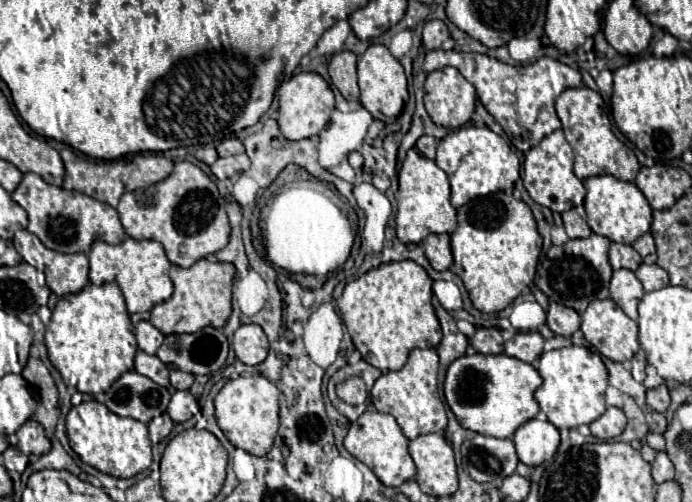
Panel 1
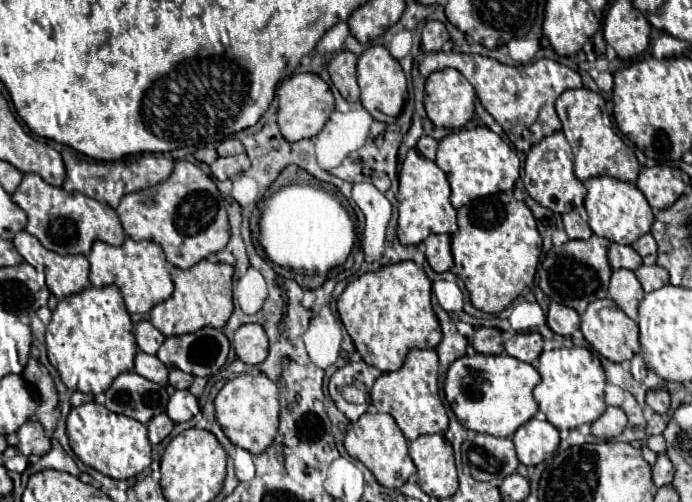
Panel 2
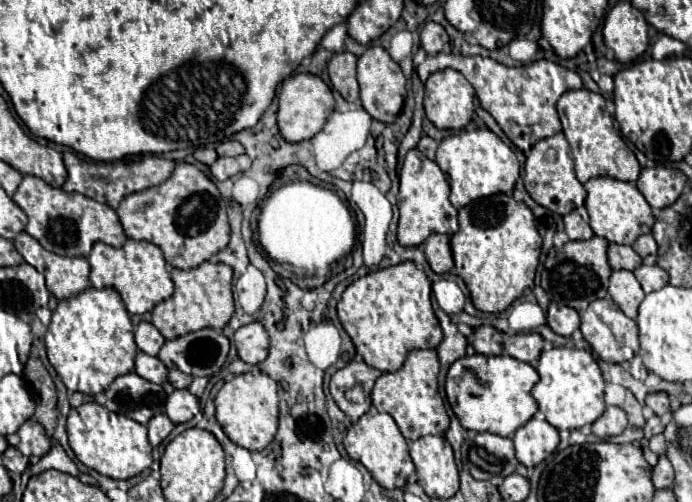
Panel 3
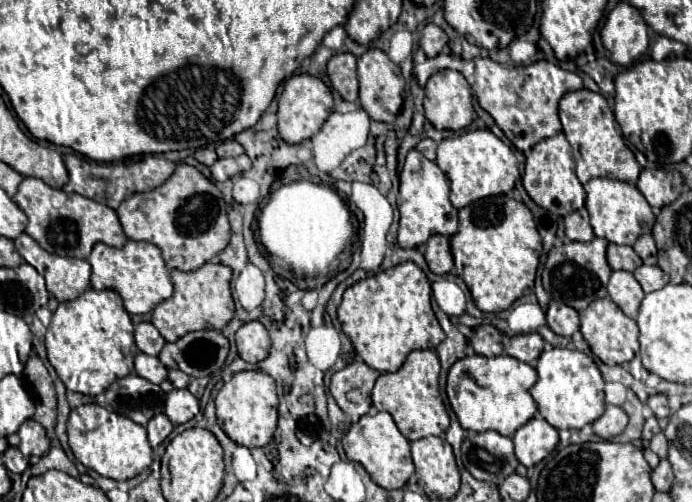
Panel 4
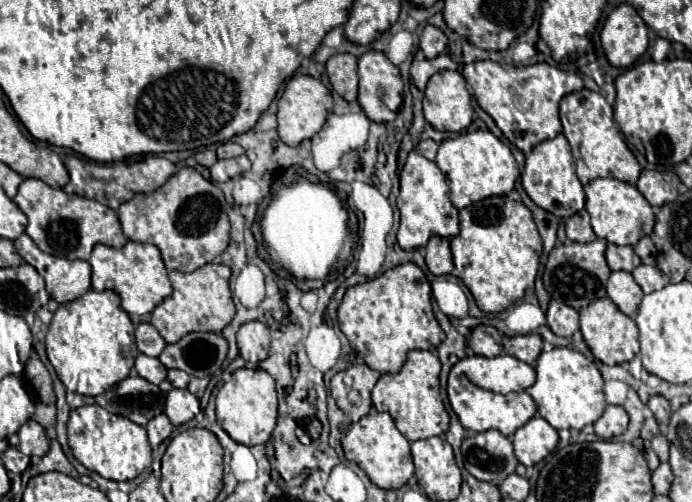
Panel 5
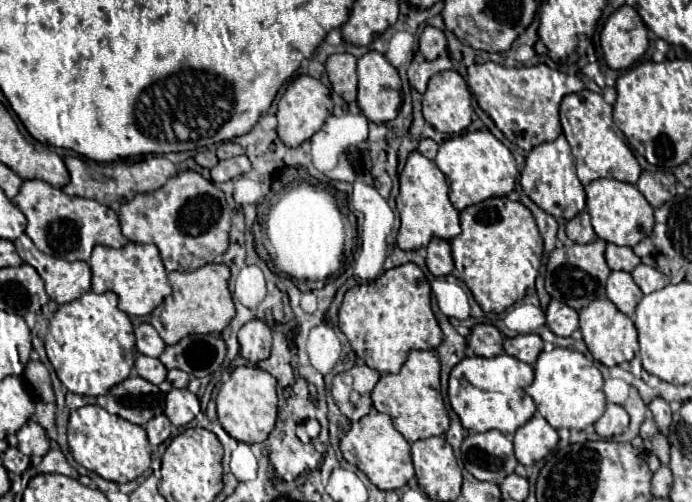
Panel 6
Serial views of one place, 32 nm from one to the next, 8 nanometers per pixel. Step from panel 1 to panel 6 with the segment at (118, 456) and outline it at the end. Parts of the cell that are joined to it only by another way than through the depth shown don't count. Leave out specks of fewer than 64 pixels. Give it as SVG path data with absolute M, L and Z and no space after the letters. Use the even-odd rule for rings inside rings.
M82 406L70 414L68 444L74 460L104 480L124 484L136 480L150 468L150 444L144 428L108 414L100 406Z

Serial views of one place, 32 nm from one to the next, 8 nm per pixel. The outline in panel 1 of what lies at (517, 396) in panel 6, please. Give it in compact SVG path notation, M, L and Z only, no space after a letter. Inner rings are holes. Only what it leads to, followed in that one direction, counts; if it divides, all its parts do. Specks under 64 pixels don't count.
M472 354L454 360L446 372L444 396L458 422L478 434L494 438L510 438L528 420L538 414L538 402L534 390L542 384L538 370L522 360L512 360L512 356L496 354Z

